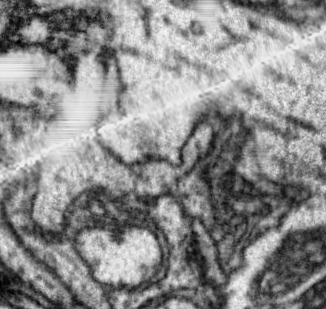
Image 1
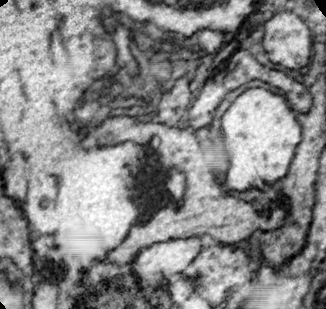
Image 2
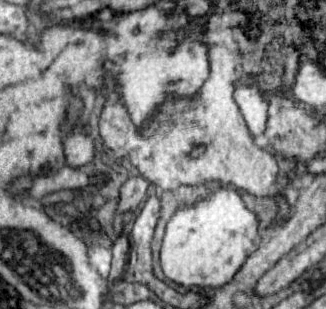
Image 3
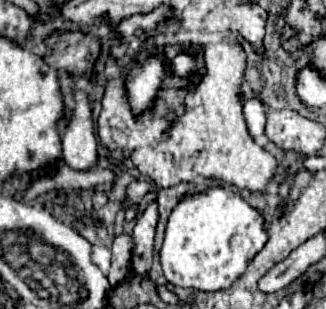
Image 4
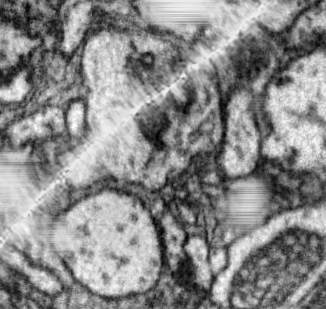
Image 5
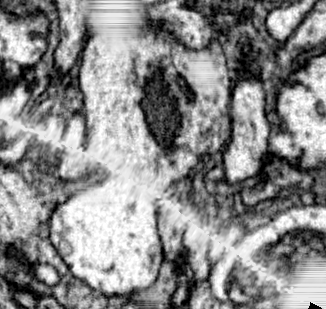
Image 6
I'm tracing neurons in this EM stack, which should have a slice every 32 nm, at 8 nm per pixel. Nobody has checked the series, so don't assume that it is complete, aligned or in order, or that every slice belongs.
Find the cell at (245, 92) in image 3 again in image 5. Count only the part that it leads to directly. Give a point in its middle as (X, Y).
(75, 113)

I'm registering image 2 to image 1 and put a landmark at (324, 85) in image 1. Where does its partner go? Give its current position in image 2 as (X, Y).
(7, 59)

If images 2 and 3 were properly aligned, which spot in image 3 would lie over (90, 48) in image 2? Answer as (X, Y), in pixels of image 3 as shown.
(35, 157)

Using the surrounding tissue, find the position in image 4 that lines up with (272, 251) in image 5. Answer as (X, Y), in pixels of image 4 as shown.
(49, 247)

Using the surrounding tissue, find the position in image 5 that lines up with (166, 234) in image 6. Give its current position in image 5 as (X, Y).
(166, 242)

